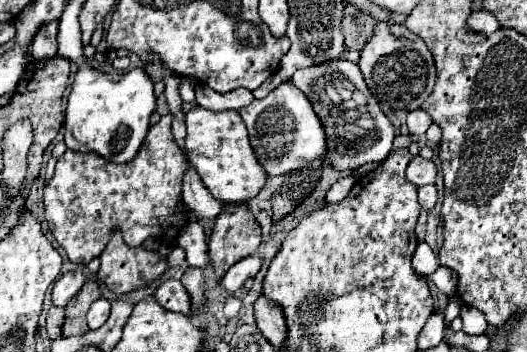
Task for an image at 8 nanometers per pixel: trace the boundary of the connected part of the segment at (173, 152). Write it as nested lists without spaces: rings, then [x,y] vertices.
[[[171,114],[163,116],[155,126],[149,128],[149,134],[139,154],[127,164],[111,164],[93,152],[79,154],[67,150],[65,156],[57,160],[53,180],[45,186],[43,204],[49,230],[61,244],[61,248],[67,252],[73,264],[89,264],[93,258],[101,256],[115,228],[123,234],[127,246],[141,246],[147,236],[155,236],[159,242],[171,242],[179,236],[179,232],[187,224],[185,204],[181,202],[183,172],[185,172],[185,156],[173,140]]]

